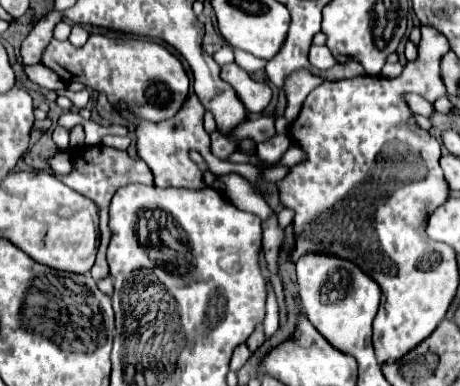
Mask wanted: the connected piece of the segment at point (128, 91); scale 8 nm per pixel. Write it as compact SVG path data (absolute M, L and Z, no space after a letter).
M92 33L88 43L82 49L76 49L70 41L52 39L46 45L40 63L56 71L68 83L80 81L94 91L106 93L112 107L126 103L132 115L146 121L172 119L180 111L190 89L190 79L180 59L154 41L110 39Z

